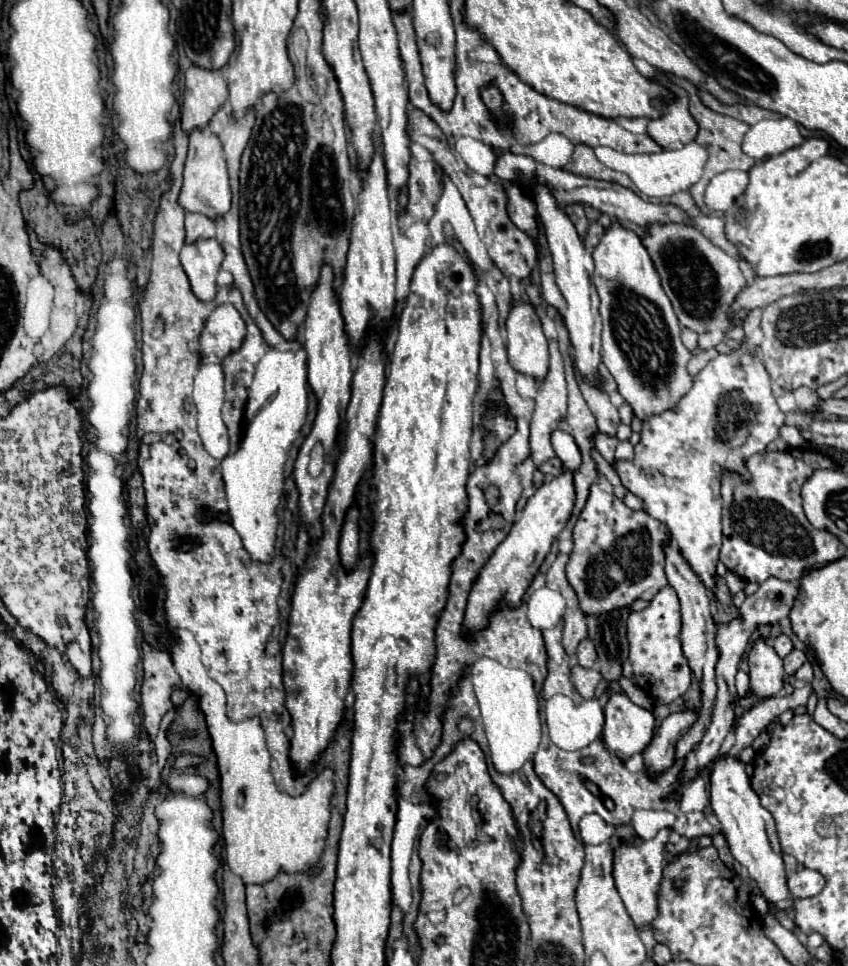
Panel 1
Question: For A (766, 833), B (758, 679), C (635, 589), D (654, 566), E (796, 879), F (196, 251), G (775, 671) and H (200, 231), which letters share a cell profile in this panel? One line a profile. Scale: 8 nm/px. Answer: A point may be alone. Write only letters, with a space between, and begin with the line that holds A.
A
B G
C D
E
F
H

